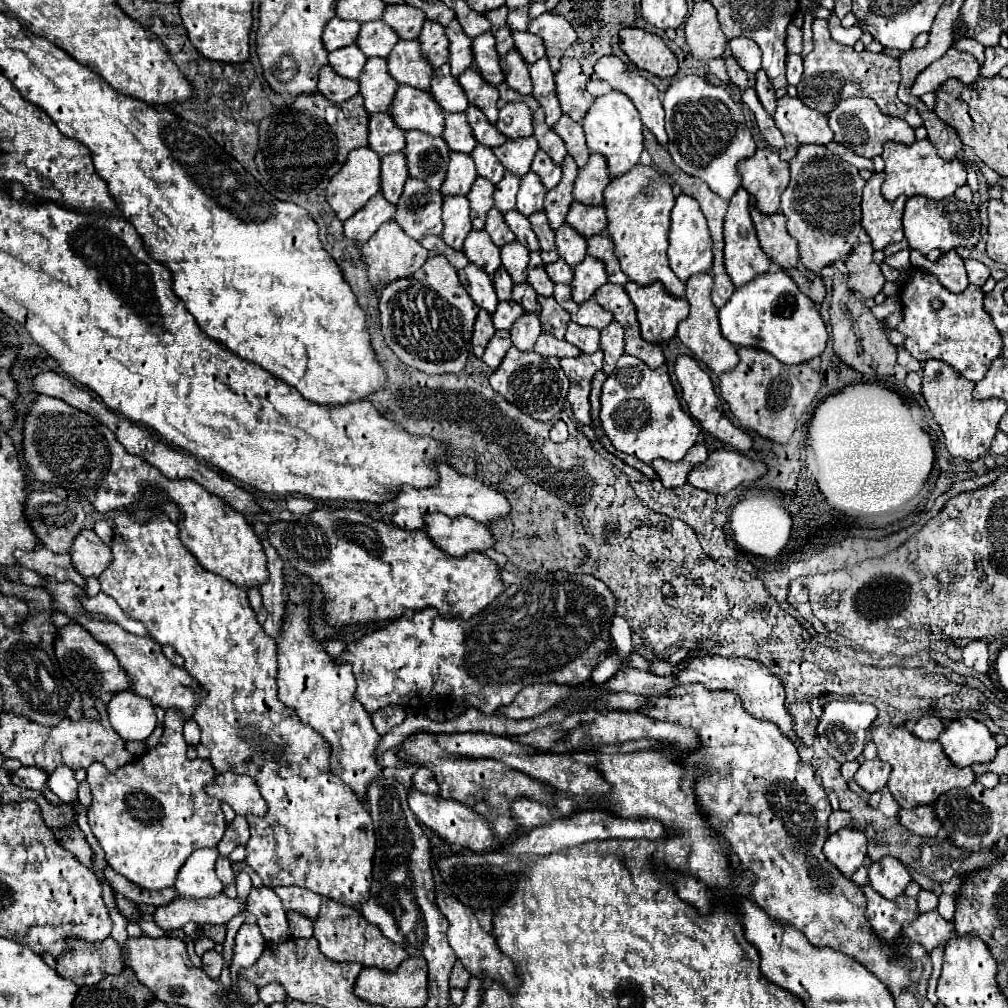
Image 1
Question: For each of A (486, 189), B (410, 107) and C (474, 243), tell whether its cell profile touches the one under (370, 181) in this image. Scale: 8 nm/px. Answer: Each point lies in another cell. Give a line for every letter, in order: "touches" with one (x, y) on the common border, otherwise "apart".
A: apart
B: apart
C: apart

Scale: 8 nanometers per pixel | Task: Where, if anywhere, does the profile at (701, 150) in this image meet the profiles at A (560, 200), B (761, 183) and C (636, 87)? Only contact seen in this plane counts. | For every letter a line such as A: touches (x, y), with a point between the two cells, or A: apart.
A: apart
B: touches (738, 167)
C: touches (664, 121)

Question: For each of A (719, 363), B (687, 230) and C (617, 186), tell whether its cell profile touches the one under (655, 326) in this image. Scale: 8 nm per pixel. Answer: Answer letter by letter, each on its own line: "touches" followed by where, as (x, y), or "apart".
A: touches (686, 317)
B: apart
C: touches (661, 285)

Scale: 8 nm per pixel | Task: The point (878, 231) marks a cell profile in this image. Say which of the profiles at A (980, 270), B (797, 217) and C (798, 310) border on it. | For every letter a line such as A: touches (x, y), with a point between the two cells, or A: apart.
A: apart
B: touches (860, 205)
C: apart

